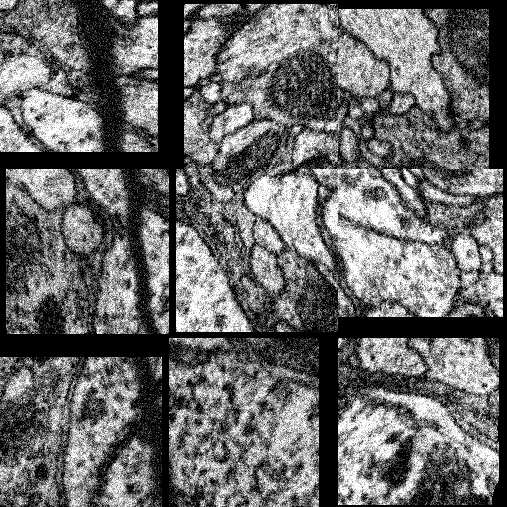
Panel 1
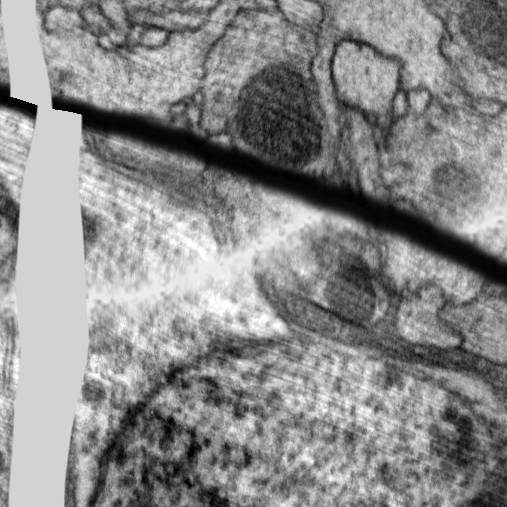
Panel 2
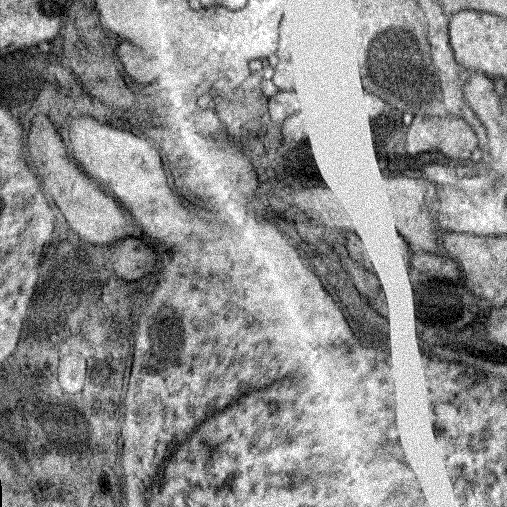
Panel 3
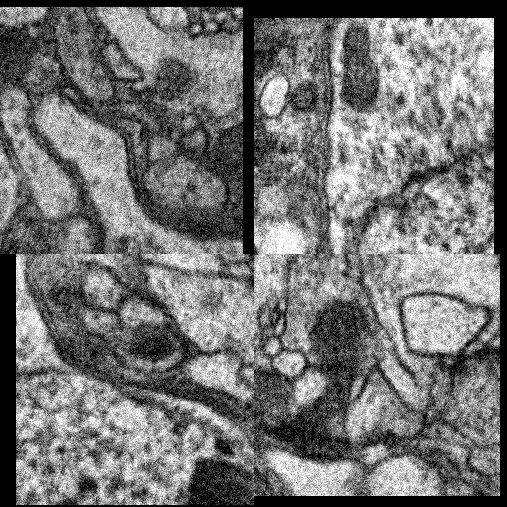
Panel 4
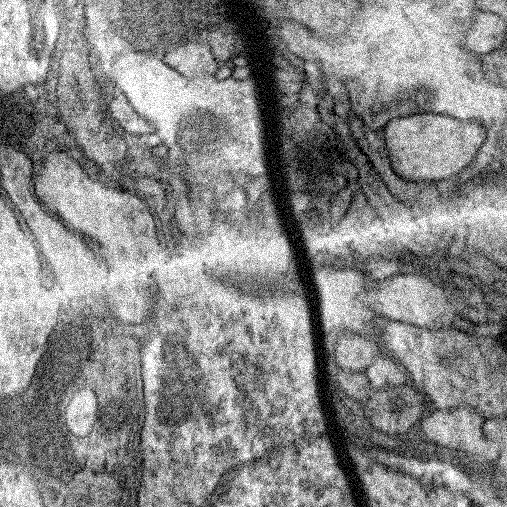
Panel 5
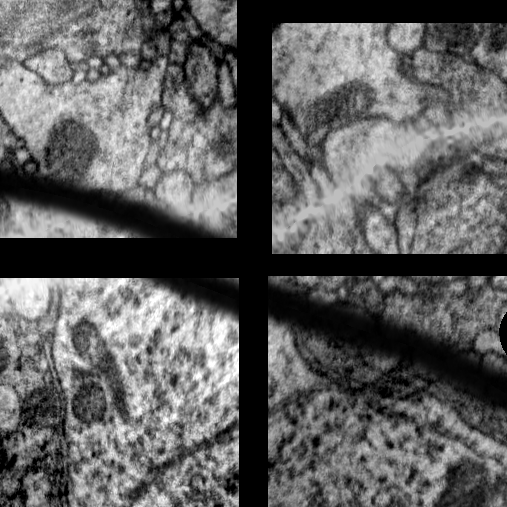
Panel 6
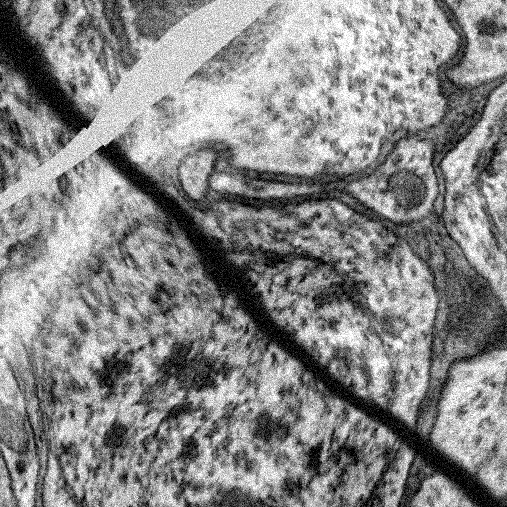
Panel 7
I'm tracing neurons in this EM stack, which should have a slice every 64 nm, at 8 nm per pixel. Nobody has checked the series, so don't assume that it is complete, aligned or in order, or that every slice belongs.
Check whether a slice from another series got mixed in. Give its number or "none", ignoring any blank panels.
7

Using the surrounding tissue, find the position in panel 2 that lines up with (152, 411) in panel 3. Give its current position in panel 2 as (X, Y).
(102, 388)

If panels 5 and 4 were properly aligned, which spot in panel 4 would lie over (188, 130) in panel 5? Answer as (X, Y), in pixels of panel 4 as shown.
(166, 81)

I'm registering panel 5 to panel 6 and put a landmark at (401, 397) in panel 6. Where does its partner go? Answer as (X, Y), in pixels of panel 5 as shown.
(408, 459)

